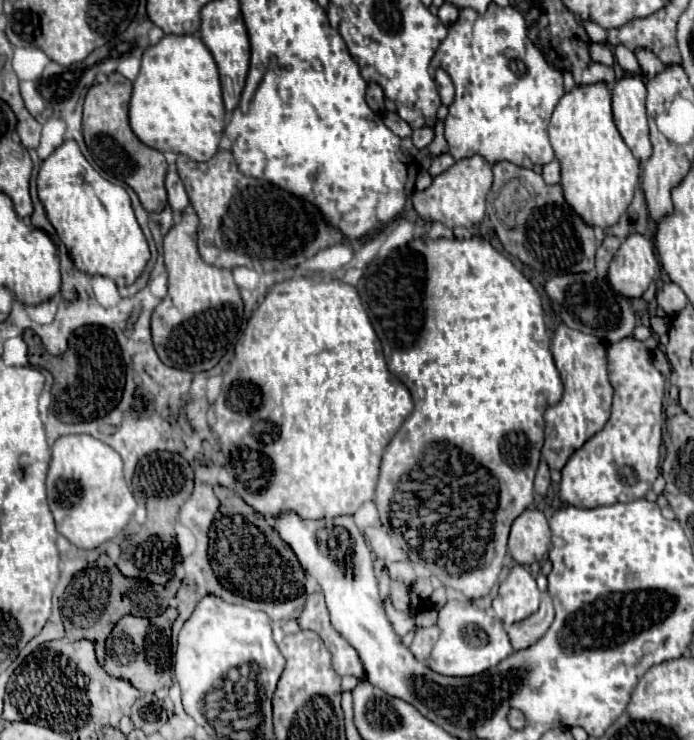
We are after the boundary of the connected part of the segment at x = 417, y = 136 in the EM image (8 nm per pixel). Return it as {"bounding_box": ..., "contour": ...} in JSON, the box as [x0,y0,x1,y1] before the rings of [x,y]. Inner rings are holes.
{"bounding_box":[412,127,434,149],"contour":[[[428,127],[416,129],[416,131],[412,133],[412,143],[414,143],[416,149],[424,149],[424,147],[432,141],[432,137],[434,137],[434,131],[432,131],[432,129],[428,129]]]}

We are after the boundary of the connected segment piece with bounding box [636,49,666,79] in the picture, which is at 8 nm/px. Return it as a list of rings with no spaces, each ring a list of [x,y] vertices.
[[[638,49],[636,57],[638,57],[640,67],[642,67],[642,71],[644,71],[644,75],[648,79],[654,77],[654,75],[658,75],[662,69],[666,69],[666,65],[662,61],[658,61],[658,57],[652,51],[648,51],[648,49]]]

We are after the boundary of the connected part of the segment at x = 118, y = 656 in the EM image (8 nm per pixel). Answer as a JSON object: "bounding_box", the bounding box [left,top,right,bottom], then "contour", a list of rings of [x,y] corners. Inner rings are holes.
{"bounding_box":[104,607,178,691],"contour":[[[174,607],[166,609],[162,615],[152,619],[142,619],[134,615],[122,617],[106,639],[106,661],[104,669],[112,677],[130,681],[136,689],[152,691],[172,685],[172,649],[170,649],[170,629],[176,621],[178,611]]]}

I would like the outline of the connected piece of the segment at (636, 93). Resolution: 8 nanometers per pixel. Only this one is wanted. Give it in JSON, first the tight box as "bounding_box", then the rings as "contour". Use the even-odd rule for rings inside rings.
{"bounding_box":[612,77,652,163],"contour":[[[622,77],[612,87],[612,111],[616,129],[640,163],[652,155],[644,101],[646,85],[638,77]]]}

